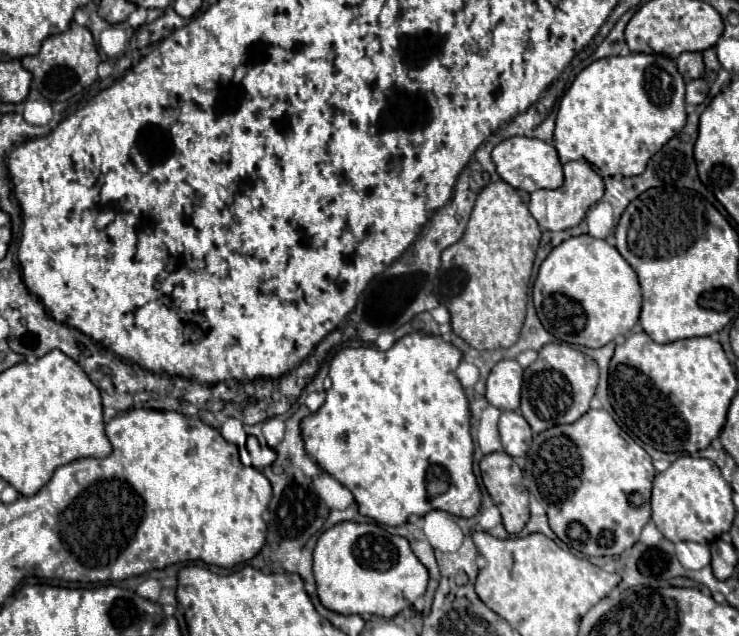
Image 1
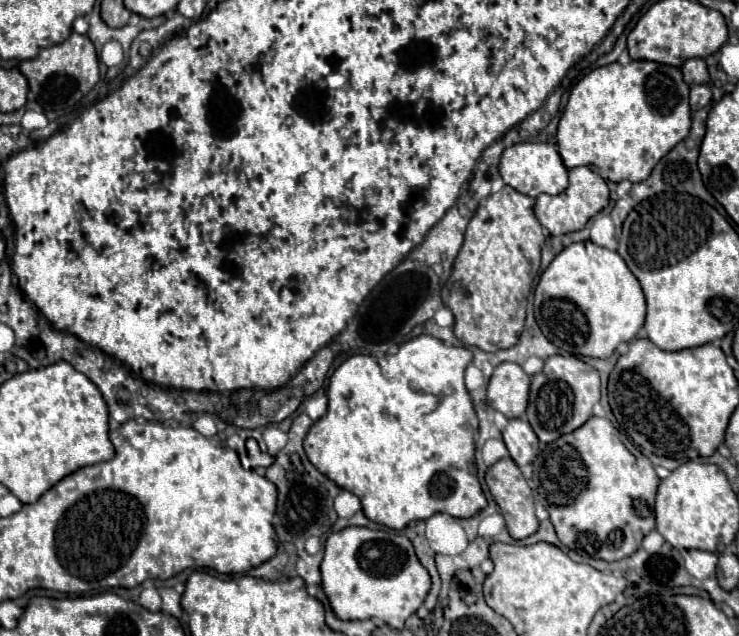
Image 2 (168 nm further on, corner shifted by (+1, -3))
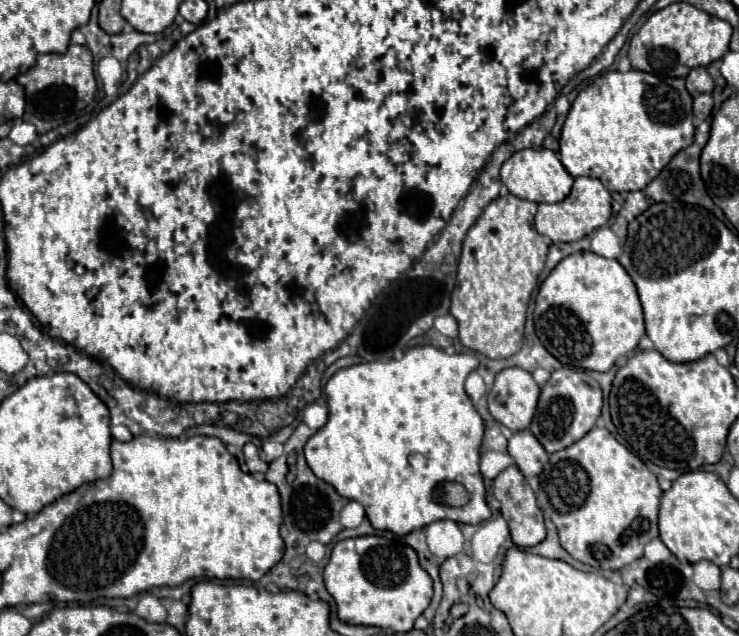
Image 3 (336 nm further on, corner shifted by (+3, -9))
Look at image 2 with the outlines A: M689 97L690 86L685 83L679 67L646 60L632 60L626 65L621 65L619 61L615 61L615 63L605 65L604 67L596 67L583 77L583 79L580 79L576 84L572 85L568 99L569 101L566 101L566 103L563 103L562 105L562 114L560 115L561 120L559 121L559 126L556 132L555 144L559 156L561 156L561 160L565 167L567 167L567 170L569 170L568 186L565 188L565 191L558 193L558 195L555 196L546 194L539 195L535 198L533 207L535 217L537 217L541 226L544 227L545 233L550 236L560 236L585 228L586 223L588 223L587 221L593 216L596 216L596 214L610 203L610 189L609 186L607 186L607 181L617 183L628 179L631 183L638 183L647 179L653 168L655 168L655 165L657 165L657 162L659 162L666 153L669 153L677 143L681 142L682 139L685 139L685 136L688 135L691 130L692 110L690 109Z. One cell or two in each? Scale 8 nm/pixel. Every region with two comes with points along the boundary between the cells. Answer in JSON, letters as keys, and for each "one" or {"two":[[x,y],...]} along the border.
{"A":{"two":[[568,169],[579,165],[590,166],[606,182]]}}

